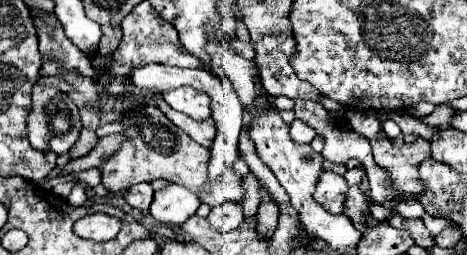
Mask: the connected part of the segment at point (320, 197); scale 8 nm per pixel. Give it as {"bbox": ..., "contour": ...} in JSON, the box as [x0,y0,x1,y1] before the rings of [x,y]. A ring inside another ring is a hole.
{"bbox":[314,171,348,215],"contour":[[[324,171],[320,175],[318,187],[314,191],[314,199],[326,209],[332,211],[332,215],[344,213],[344,203],[346,203],[346,193],[348,185],[346,179],[334,171]]]}

